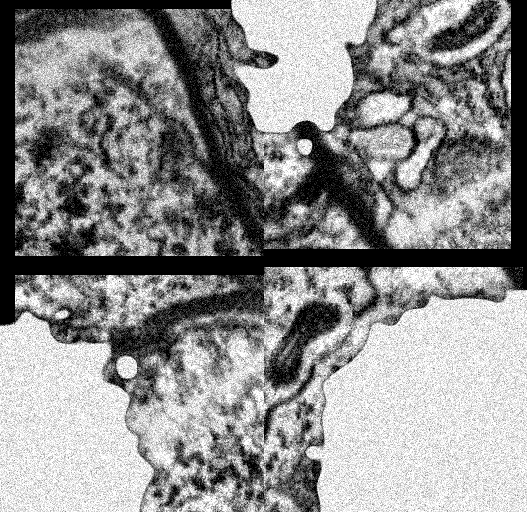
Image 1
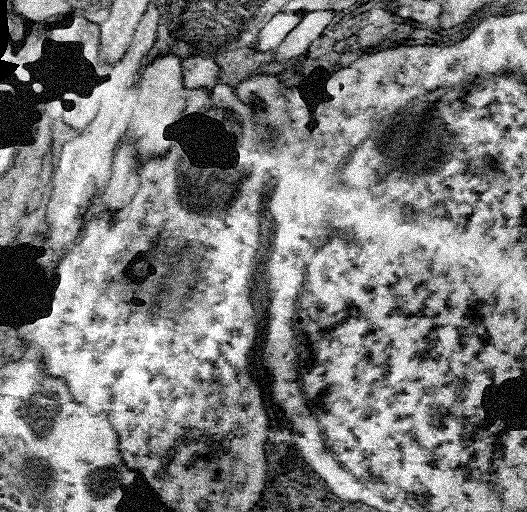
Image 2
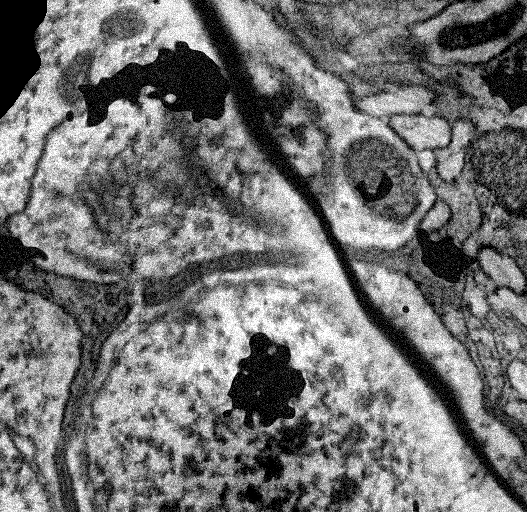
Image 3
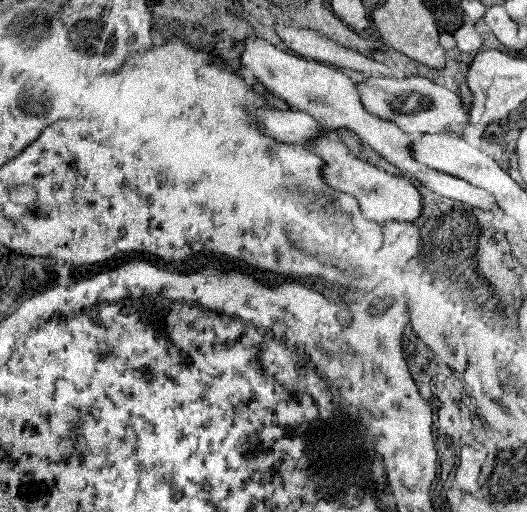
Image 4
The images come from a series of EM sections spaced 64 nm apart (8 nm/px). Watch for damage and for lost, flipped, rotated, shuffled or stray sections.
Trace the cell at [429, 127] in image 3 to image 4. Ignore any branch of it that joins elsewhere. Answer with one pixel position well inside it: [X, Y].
[381, 197]

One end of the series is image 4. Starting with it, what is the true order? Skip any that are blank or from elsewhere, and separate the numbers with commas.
4, 2, 3, 1

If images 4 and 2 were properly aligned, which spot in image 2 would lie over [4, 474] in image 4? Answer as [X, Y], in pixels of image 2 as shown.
[480, 478]

